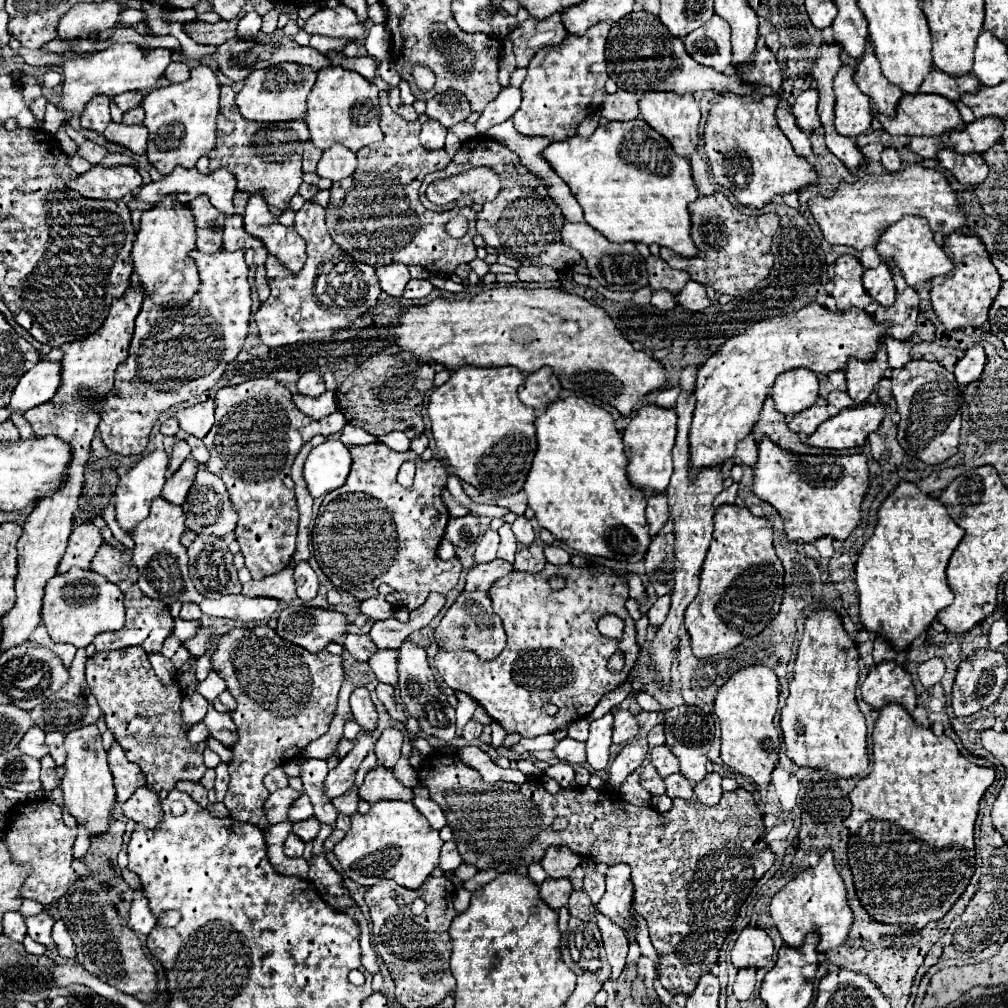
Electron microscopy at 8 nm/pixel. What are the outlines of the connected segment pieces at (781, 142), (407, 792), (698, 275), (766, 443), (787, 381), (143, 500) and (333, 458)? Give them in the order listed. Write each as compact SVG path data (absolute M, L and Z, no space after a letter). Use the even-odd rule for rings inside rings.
M722 94L718 96L718 102L710 110L710 116L706 120L704 128L704 150L710 160L710 168L714 174L714 180L730 190L730 194L742 204L742 206L754 206L764 208L768 202L772 202L776 196L784 196L790 192L802 192L808 184L818 184L820 176L814 172L812 164L806 158L796 156L792 144L788 144L788 138L776 124L776 106L778 106L778 94L766 96L760 102L752 100L750 96L732 96Z
M376 766L370 770L364 778L364 784L358 788L358 796L366 800L368 804L380 802L380 800L406 800L410 802L414 798L412 788L404 786L396 780L392 770L384 766Z
M714 192L712 196L698 196L692 204L688 204L690 212L690 236L694 240L694 246L698 248L698 256L686 258L680 256L668 248L660 250L660 258L676 268L690 274L690 280L712 286L716 294L730 294L740 296L744 292L750 292L760 280L764 280L774 264L772 256L772 236L778 228L778 216L776 214L762 214L756 218L750 218L736 210L728 198L722 192Z
M762 440L758 444L758 462L754 466L754 494L772 504L784 520L788 540L800 542L814 542L822 536L832 536L836 540L846 540L852 530L862 520L862 500L868 492L868 456L854 454L854 456L792 456L790 452L780 452L776 444L770 440Z
M796 368L780 374L770 390L774 408L784 416L794 416L812 404L818 398L818 378L806 368Z
M154 450L152 454L144 456L132 470L128 470L114 492L114 506L116 506L116 520L120 524L120 528L128 534L132 534L132 530L148 516L150 512L150 504L156 496L160 496L162 486L166 482L166 466L168 466L168 456L164 450Z
M328 438L316 446L304 464L304 478L312 498L340 488L350 472L350 450L336 438Z

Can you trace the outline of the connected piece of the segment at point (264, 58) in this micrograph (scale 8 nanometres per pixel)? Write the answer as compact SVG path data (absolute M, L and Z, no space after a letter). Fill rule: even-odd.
M258 34L256 38L252 40L226 40L224 44L216 46L216 52L212 54L214 58L214 64L218 66L218 70L230 78L232 82L240 82L240 80L246 80L248 74L256 68L268 68L268 66L276 66L280 62L296 62L296 64L306 64L310 66L312 70L322 70L324 66L328 66L328 58L324 54L320 54L318 50L314 48L304 48L304 46L298 46L294 40L290 40L288 36L284 34Z

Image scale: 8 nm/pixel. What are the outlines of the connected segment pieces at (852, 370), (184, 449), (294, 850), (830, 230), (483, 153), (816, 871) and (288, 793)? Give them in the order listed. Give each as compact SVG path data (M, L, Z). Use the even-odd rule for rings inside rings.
M880 344L876 360L872 364L864 364L862 360L850 360L846 368L846 378L848 378L848 394L856 402L866 402L868 396L874 392L876 384L884 378L884 372L888 368L888 356L884 344Z
M180 440L180 442L176 442L176 446L174 446L174 450L172 450L172 456L170 456L170 472L176 472L178 468L180 468L180 464L186 460L190 456L190 446L188 446L188 442L186 440Z
M290 834L284 844L284 854L290 858L296 858L296 856L302 856L302 852L304 852L304 842L300 838L296 838L294 834Z
M912 164L902 172L884 176L866 174L854 184L842 182L830 198L812 198L810 212L830 244L844 244L856 250L876 246L880 234L904 216L922 216L928 220L932 232L942 234L952 234L964 224L962 208L958 206L956 194L946 182L944 174L922 168L920 164Z
M470 140L466 144L462 144L462 148L458 150L458 154L454 156L454 160L440 172L432 172L424 178L422 186L420 186L420 196L426 196L426 188L428 184L432 184L434 180L440 178L450 178L452 174L460 174L466 172L468 168L476 168L476 166L488 166L492 168L502 182L500 194L496 196L496 200L488 202L482 212L478 212L478 234L484 236L486 244L490 248L494 248L498 254L504 254L508 258L518 260L520 264L528 264L528 266L552 266L558 272L572 268L582 256L574 250L574 248L566 248L564 244L560 244L560 224L564 222L564 216L560 212L560 208L548 198L544 196L546 188L544 184L532 176L524 166L518 164L518 154L514 154L512 150L508 150L506 146L494 142L494 140Z
M826 850L820 856L820 862L816 868L808 868L802 874L798 874L794 880L786 884L770 902L770 916L774 920L774 926L778 928L784 944L790 948L798 948L806 934L818 932L818 952L828 952L840 944L844 944L850 924L852 924L852 910L846 904L846 886L834 866L834 856L830 850Z
M290 786L278 790L278 792L272 792L270 798L266 800L264 804L264 812L266 812L266 818L270 820L270 824L278 824L282 820L286 820L286 814L288 814L288 808L290 804L300 798L302 794L298 790L292 790Z

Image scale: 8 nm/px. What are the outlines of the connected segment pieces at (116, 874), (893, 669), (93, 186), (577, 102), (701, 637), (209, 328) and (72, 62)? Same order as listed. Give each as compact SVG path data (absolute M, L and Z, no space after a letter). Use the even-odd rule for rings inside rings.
M112 818L110 830L104 836L96 836L88 854L82 858L92 868L94 876L76 880L64 900L58 900L58 910L76 944L80 966L84 966L102 982L116 986L120 992L130 994L140 1002L154 1002L158 998L156 968L144 954L136 932L128 928L134 890L122 880L120 868L116 864L116 856L122 848L122 834L124 822Z
M894 660L874 666L868 672L860 692L862 700L870 704L874 710L880 710L882 706L892 702L904 706L910 714L916 708L916 692L912 686L912 678Z
M92 166L86 174L68 182L68 190L76 190L80 196L92 200L120 200L140 186L142 176L134 166Z
M600 22L600 24L592 26L584 36L568 36L562 44L548 46L548 48L542 48L542 52L536 52L536 56L528 64L528 76L522 82L522 88L520 88L522 90L522 106L512 116L514 126L520 134L524 134L524 136L544 136L550 142L560 142L560 140L576 136L578 124L592 110L596 112L600 108L600 104L604 102L604 98L608 96L606 90L604 90L604 84L608 80L606 56L604 56L608 32L610 32L610 24Z
M734 504L720 506L714 514L714 534L700 572L700 590L684 614L684 624L692 638L694 656L708 658L714 654L722 654L732 650L746 638L760 634L778 614L784 596L782 580L784 568L772 546L772 522L768 518L756 518L748 508L740 508Z
M190 252L200 274L200 290L178 308L154 304L144 298L136 318L136 330L128 348L128 358L115 371L114 387L94 408L100 414L98 430L104 444L122 456L142 454L148 448L154 422L168 408L212 390L226 366L238 356L250 318L250 284L244 252L204 254Z
M114 44L112 48L96 52L92 56L86 56L86 58L78 56L78 58L70 58L70 60L62 62L60 64L64 70L62 94L56 104L52 104L52 102L46 104L46 116L44 116L42 128L50 134L56 134L58 128L64 122L68 122L72 116L82 116L86 104L98 94L112 98L122 92L146 90L146 88L154 86L156 80L164 74L168 64L170 64L170 50L156 48L148 56L144 56L144 52L136 44Z

